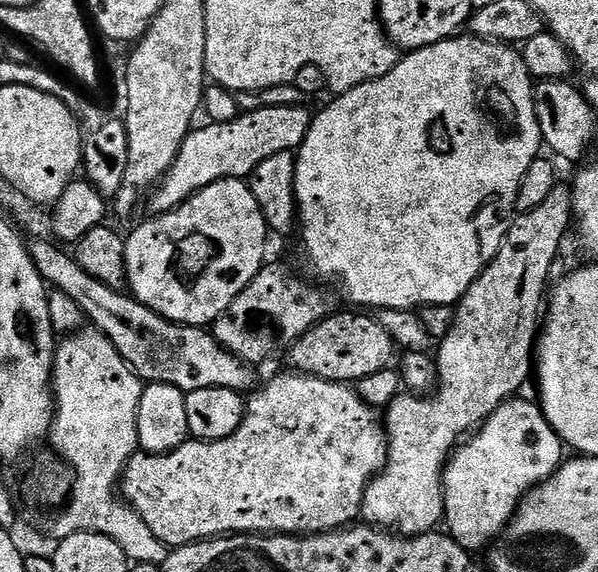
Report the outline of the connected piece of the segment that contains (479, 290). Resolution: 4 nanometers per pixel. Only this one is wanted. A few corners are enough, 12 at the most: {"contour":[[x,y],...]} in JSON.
{"contour":[[556,184],[454,307],[433,393],[385,407],[366,525],[443,522],[443,469],[532,377],[570,226]]}

